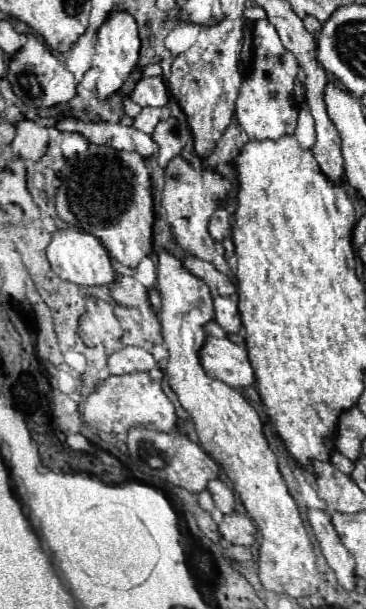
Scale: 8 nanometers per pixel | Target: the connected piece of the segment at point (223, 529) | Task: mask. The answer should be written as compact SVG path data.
M240 513L224 515L224 519L218 525L218 531L232 545L246 545L248 547L256 539L256 529L254 529L252 519L248 515L240 515Z

